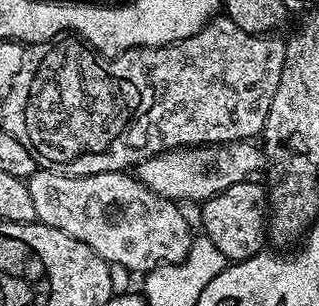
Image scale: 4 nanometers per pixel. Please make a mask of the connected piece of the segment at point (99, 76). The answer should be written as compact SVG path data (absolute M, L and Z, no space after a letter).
M71 33L47 39L43 44L47 49L41 49L41 59L31 75L23 107L28 144L39 150L38 155L51 155L51 151L59 151L59 159L71 159L71 155L79 155L79 151L107 147L107 71L98 63L100 60L96 52L82 38Z

